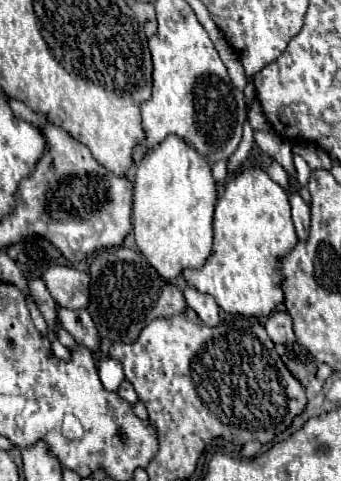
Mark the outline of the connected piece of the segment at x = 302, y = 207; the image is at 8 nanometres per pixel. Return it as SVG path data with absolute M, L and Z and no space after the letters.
M290 194L290 206L292 206L292 220L296 226L298 240L306 242L310 232L310 208L298 194Z

